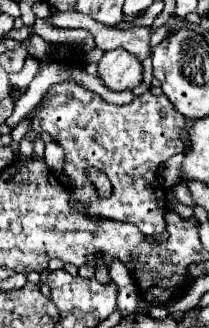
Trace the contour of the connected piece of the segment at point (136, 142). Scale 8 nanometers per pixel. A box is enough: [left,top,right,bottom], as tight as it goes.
[30,80,188,236]

